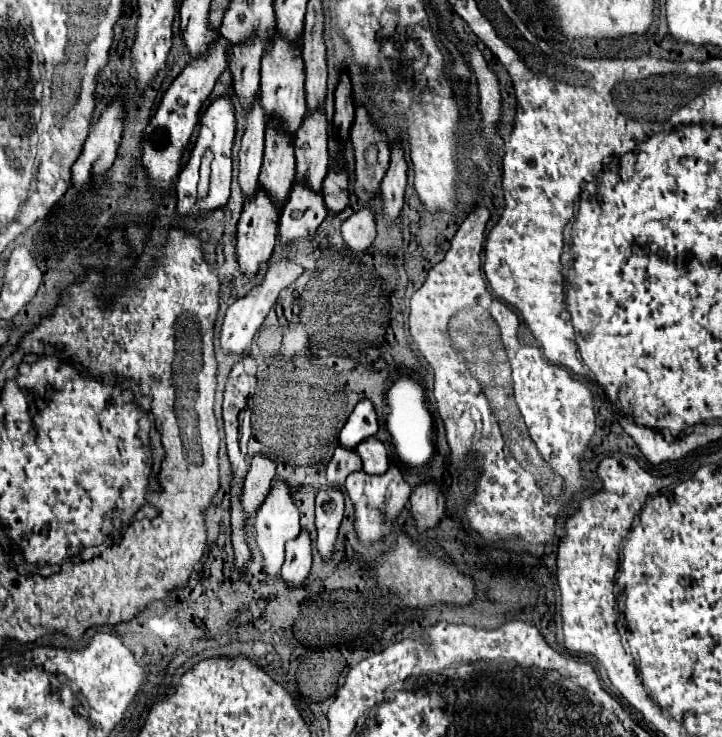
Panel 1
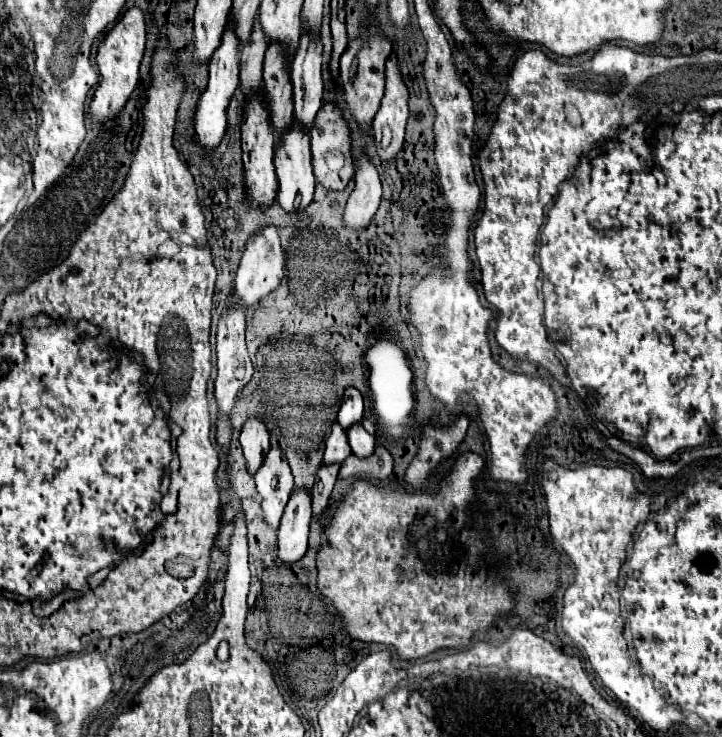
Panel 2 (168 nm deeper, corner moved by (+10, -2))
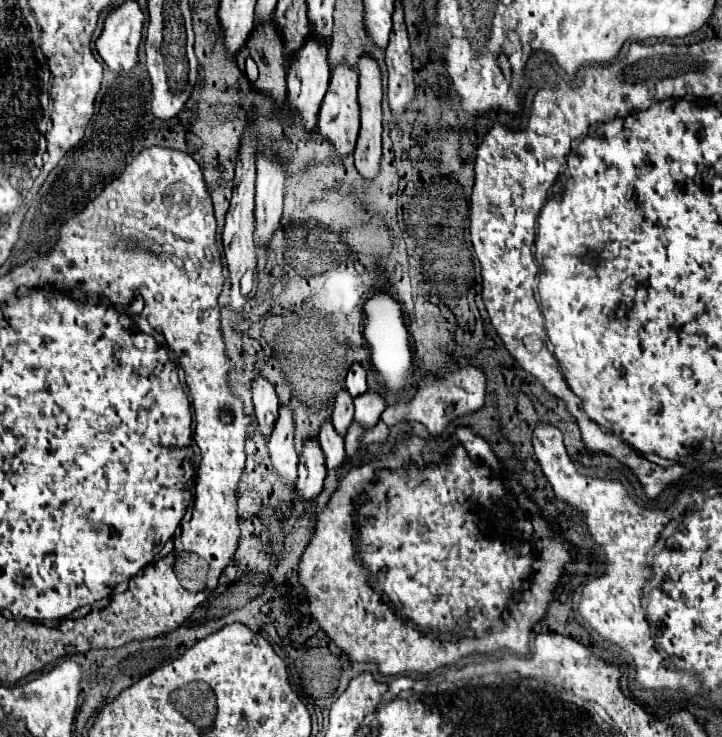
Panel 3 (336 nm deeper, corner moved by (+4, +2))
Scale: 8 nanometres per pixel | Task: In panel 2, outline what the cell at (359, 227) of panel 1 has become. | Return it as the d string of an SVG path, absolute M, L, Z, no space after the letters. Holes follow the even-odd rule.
M363 152L357 158L353 180L355 180L355 188L347 200L345 226L359 230L369 226L381 202L381 180L367 152Z

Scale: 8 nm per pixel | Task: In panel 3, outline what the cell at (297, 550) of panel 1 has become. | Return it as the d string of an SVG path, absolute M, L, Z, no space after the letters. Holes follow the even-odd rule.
M309 440L299 456L299 480L295 484L295 496L299 500L315 500L323 492L323 482L327 468L323 462L323 452L317 440Z

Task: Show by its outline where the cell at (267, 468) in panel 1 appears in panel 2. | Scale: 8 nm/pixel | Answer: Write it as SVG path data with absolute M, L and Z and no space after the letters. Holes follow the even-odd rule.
M249 418L243 428L241 428L241 446L243 446L243 454L247 460L247 470L251 474L257 472L257 468L261 466L267 450L269 450L269 430L267 424L261 418Z

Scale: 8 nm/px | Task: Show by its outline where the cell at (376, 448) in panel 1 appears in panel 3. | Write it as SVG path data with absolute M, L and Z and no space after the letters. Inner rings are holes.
M365 392L363 396L355 398L355 422L363 428L371 428L379 422L381 412L385 410L385 400L375 392Z

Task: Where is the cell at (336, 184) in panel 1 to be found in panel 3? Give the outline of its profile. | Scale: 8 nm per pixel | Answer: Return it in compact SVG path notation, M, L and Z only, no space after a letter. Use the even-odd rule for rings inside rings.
M341 64L333 70L327 94L323 98L323 106L319 112L319 134L335 148L339 158L345 158L355 152L355 142L359 136L359 102L357 102L359 78L353 68Z

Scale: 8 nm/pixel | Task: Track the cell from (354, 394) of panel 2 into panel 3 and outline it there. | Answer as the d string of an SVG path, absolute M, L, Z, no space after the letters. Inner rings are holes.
M357 364L351 366L351 370L349 370L349 374L347 374L347 384L345 384L345 388L347 388L347 392L349 392L353 398L357 398L359 394L365 394L365 392L367 392L365 370L363 370L361 366L357 366Z

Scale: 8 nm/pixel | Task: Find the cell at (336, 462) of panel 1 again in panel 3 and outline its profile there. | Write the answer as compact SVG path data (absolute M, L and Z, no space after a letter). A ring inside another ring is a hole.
M341 390L337 394L337 400L335 400L335 410L333 410L333 428L339 436L345 436L351 422L353 422L353 414L351 414L351 406L353 406L353 398L349 396L347 390Z

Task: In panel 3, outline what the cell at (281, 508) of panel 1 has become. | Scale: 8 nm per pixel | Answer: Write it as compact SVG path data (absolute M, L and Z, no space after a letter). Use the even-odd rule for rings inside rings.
M285 406L279 408L279 418L269 438L269 456L279 482L285 486L293 486L297 482L299 454L293 446L293 416Z

